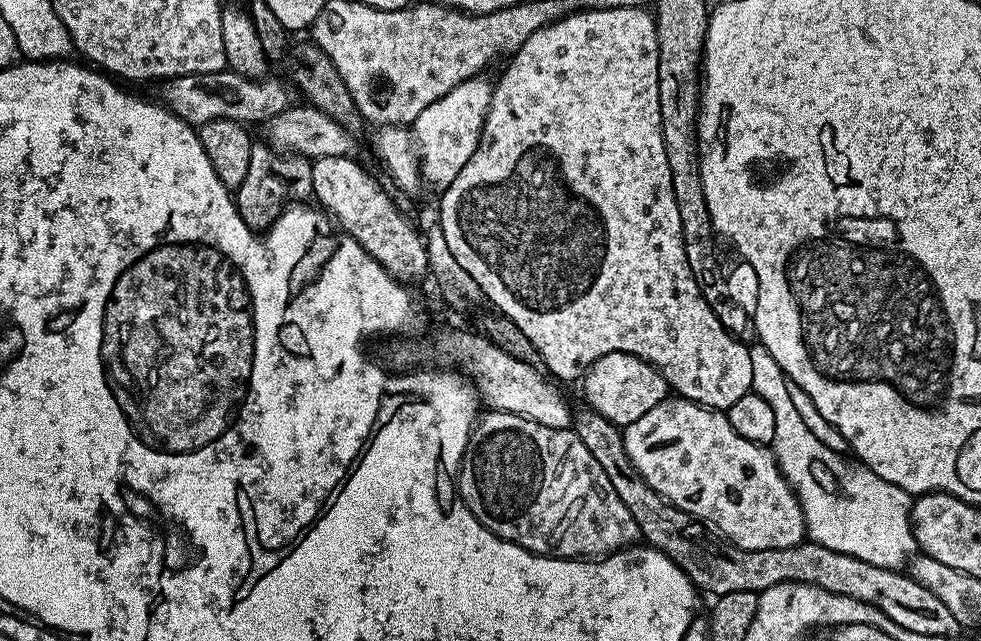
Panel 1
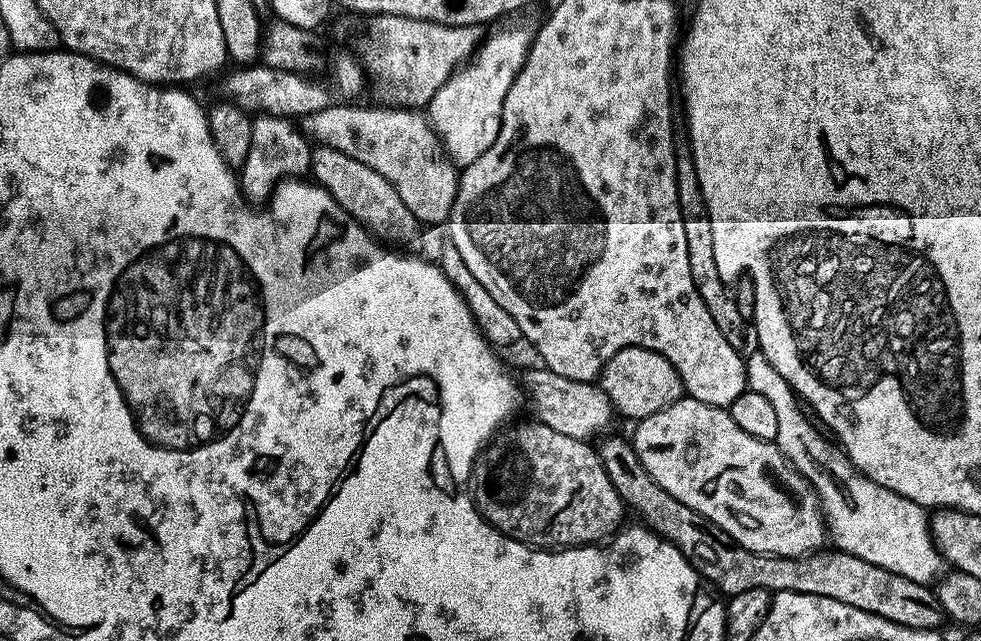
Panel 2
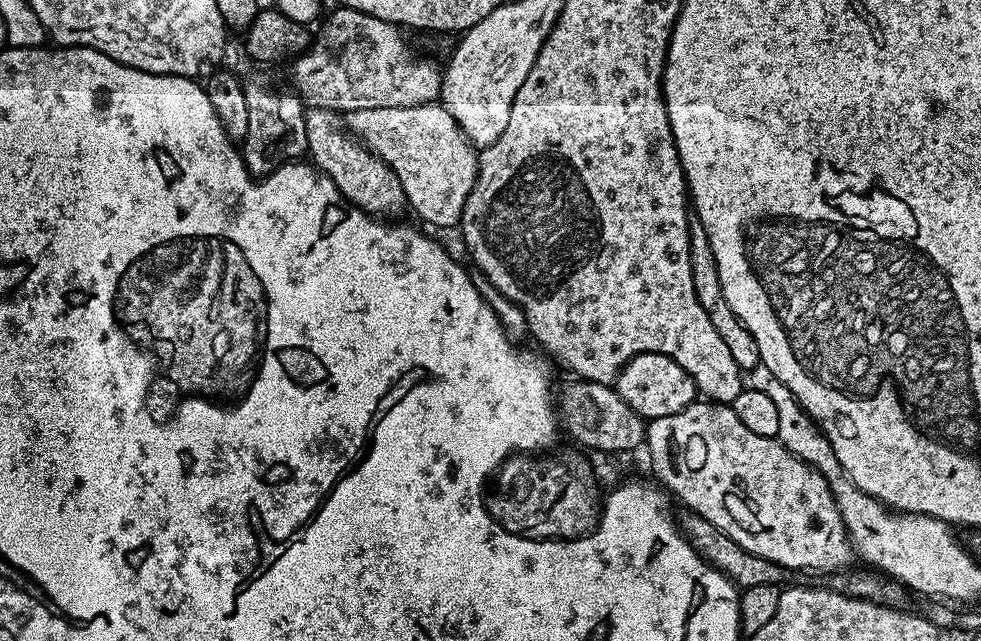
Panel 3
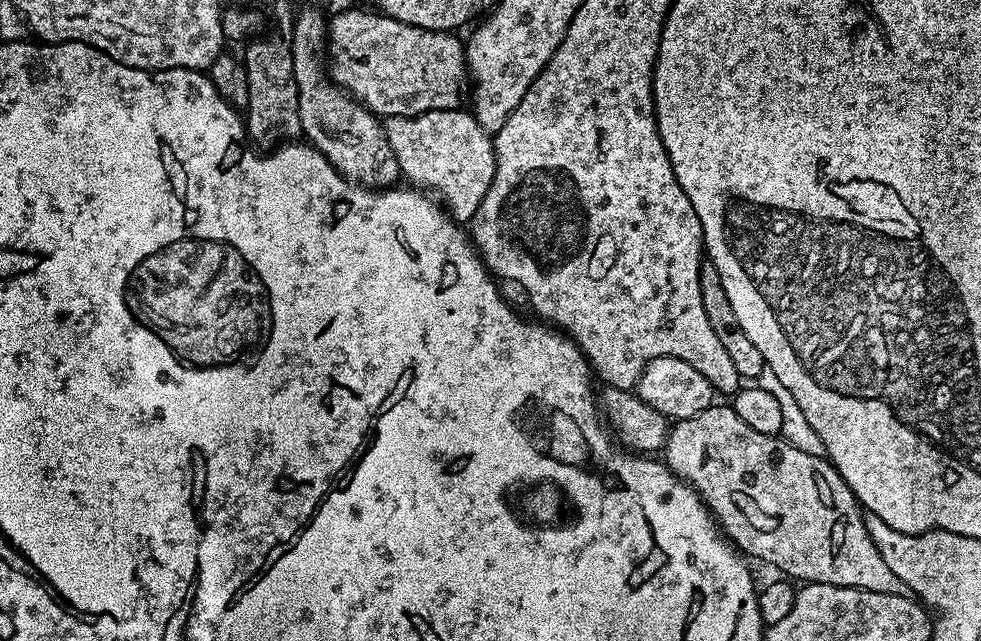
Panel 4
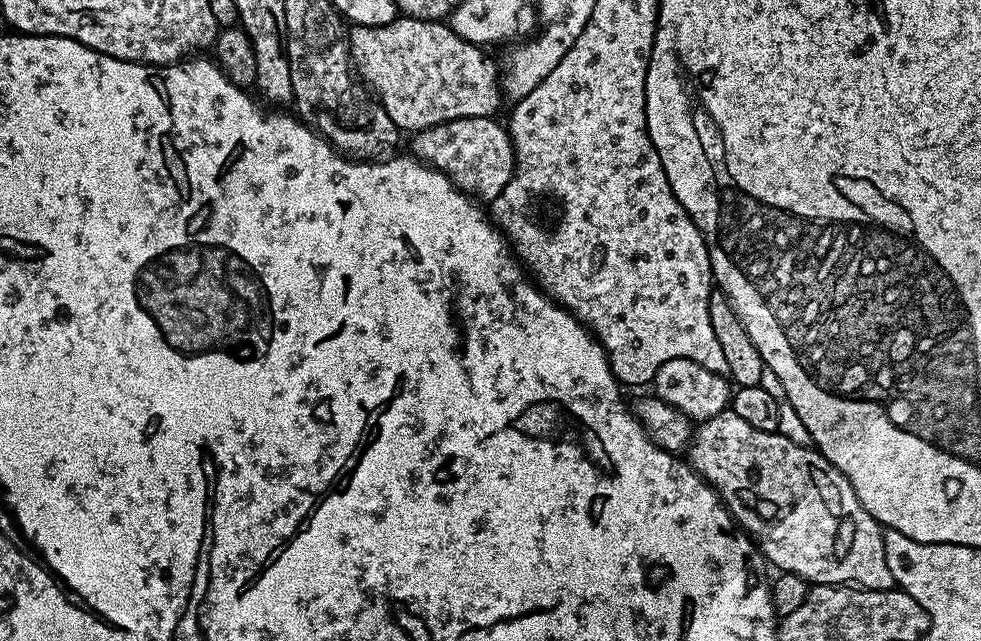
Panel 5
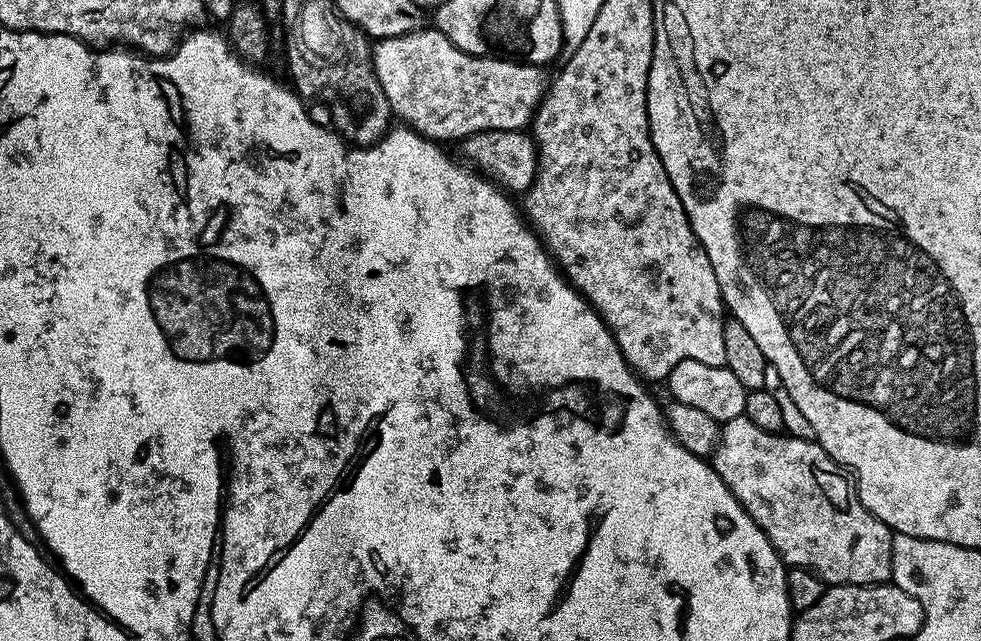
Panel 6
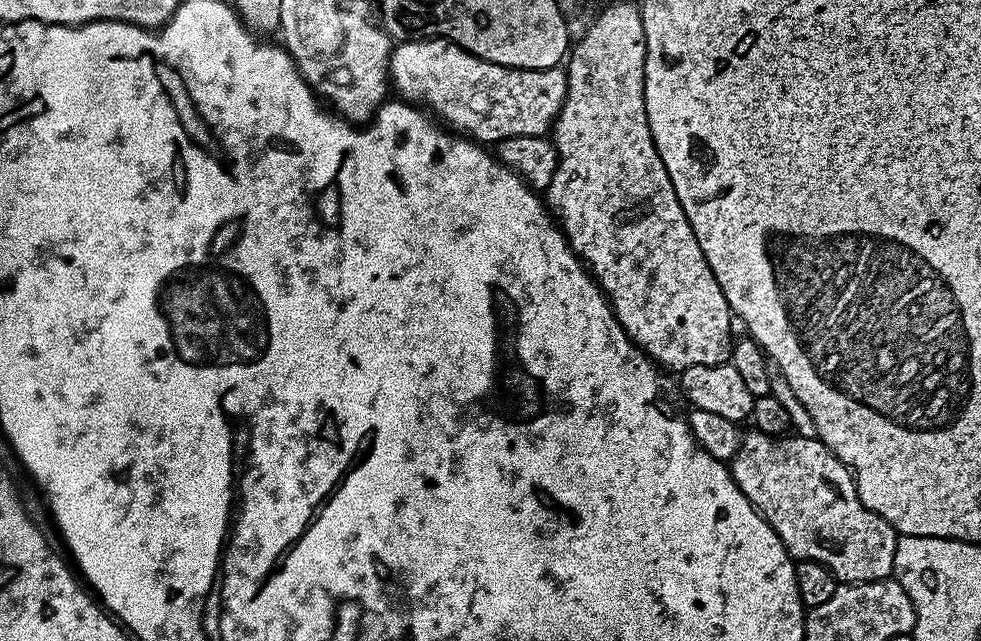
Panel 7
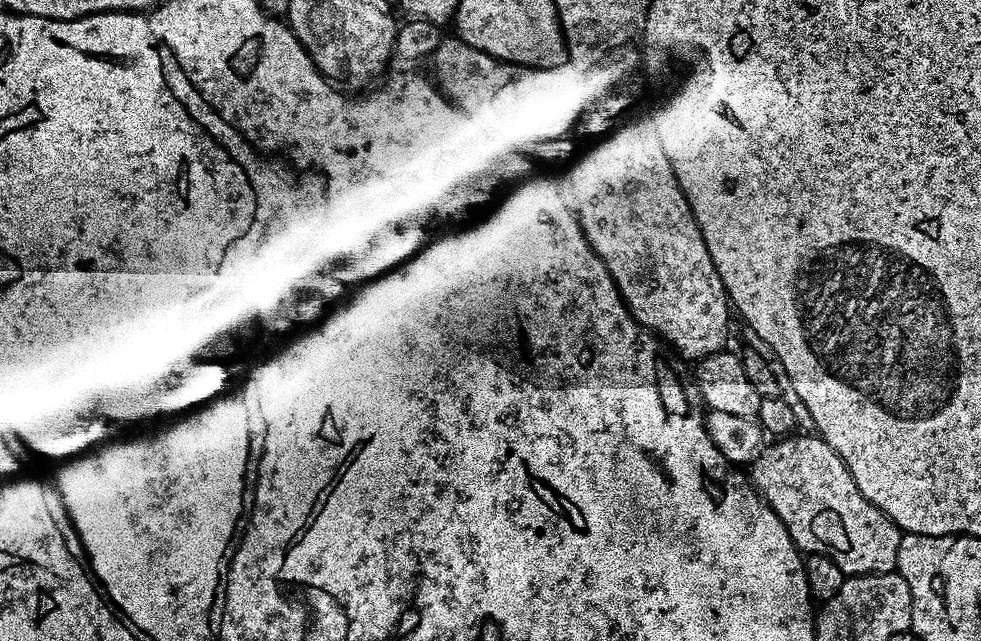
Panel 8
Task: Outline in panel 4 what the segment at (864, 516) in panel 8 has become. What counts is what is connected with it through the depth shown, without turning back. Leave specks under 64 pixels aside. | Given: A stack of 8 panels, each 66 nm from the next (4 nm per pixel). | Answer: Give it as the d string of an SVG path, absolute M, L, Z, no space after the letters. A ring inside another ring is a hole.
M713 406L694 418L677 420L669 427L662 460L679 480L700 495L724 535L741 553L773 564L780 571L777 573L796 582L861 588L878 594L913 595L910 586L886 566L886 558L882 558L870 538L856 495L824 456L806 454L806 450L798 450L780 436L750 430L731 406Z

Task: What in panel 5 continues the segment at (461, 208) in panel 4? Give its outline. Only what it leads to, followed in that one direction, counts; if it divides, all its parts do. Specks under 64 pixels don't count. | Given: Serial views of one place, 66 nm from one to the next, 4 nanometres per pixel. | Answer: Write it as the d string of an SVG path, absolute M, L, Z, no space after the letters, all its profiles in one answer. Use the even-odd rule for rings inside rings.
M479 116L451 120L445 124L427 128L411 137L411 155L417 160L424 161L428 167L437 168L439 172L446 174L460 191L468 193L477 201L490 202L503 190L506 182L510 182L510 178L516 175L516 151L512 145L512 136L508 133L507 127L501 121L499 124L498 121L499 119L490 116Z

